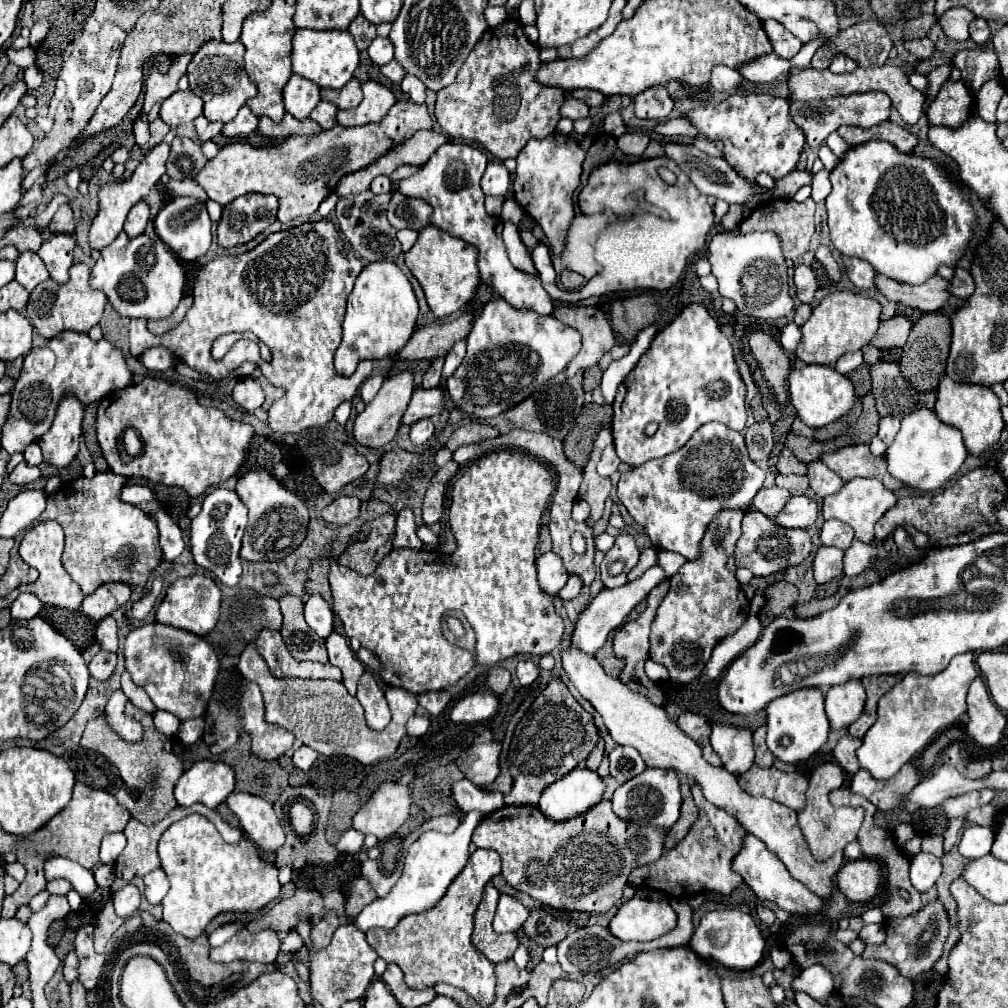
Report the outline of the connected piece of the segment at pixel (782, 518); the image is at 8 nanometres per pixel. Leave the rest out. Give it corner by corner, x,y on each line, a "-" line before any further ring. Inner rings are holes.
800,495
800,497
788,499
784,509
782,509
782,513
772,517
772,521
782,525
782,527
802,527
802,529
808,529
808,527
814,525
816,515
818,515
818,503
812,497

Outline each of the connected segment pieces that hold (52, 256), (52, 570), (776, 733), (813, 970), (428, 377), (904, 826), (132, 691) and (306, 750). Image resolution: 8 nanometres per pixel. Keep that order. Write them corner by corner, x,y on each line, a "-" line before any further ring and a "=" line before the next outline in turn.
54,235
50,241
44,241
38,249
38,257
44,261
50,277
56,283
66,283
68,269
74,263
72,259
74,239
72,235
=
42,521
42,523
36,523
32,525
22,543
20,543
20,557
34,569
40,571
40,577
34,581
32,587
22,587
20,591
28,591
28,593
34,593
44,605
56,605
56,607
66,607
66,609
78,609
82,599
84,599
84,593
82,589
78,587
76,581
72,581
72,577
66,573
66,569
62,567
60,563
60,557
62,557
62,549
64,549
64,531
58,523
52,523
52,521
=
798,689
790,695
782,695
766,707
766,713
766,745
774,753
774,757
784,763
806,761
828,739
830,723
824,711
824,695
820,693
820,689
=
812,965
800,971
798,977
792,981
792,991
800,991
810,995
822,1005
828,1005
828,999
834,997
834,979
832,973
822,965
=
439,357
432,360
429,370
424,374
422,387
429,388
439,385
444,361
445,357
=
900,823
900,825
894,829
894,839
896,839
898,845
904,845
904,843
910,841
914,835
916,835
916,833
914,833
914,829
912,829
910,823
=
128,671
122,673
122,691
126,693
126,697
128,697
136,707
140,707
140,709
144,709
144,711
150,711
150,713
156,711
156,705
150,701
148,693
146,693
140,685
136,685
136,683
132,681
132,677
130,677
=
302,745
300,749
296,749
296,751
294,751
294,757
292,757
292,759
294,759
294,765
296,765
298,769
308,771
308,769
314,765
316,757
318,757
318,753
316,753
314,749
310,749
310,747

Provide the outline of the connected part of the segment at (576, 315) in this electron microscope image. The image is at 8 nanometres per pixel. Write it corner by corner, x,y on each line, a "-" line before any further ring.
558,305
554,309
554,317
566,323
568,327
574,327
582,335
582,349
564,371
568,377
596,365
602,355
608,353
616,343
606,315
596,307
572,309
568,305

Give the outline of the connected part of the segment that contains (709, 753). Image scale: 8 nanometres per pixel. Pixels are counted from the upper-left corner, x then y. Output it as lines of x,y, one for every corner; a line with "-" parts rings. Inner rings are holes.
684,711
684,713
676,719
676,723
678,723
678,727
680,727
686,735
690,735
690,737
702,747
704,759
706,759
710,765
722,767
720,757
714,753
714,749
712,749
712,745
710,745
712,727
710,727
710,723
708,723
704,717
694,715
694,713
690,713
690,711

